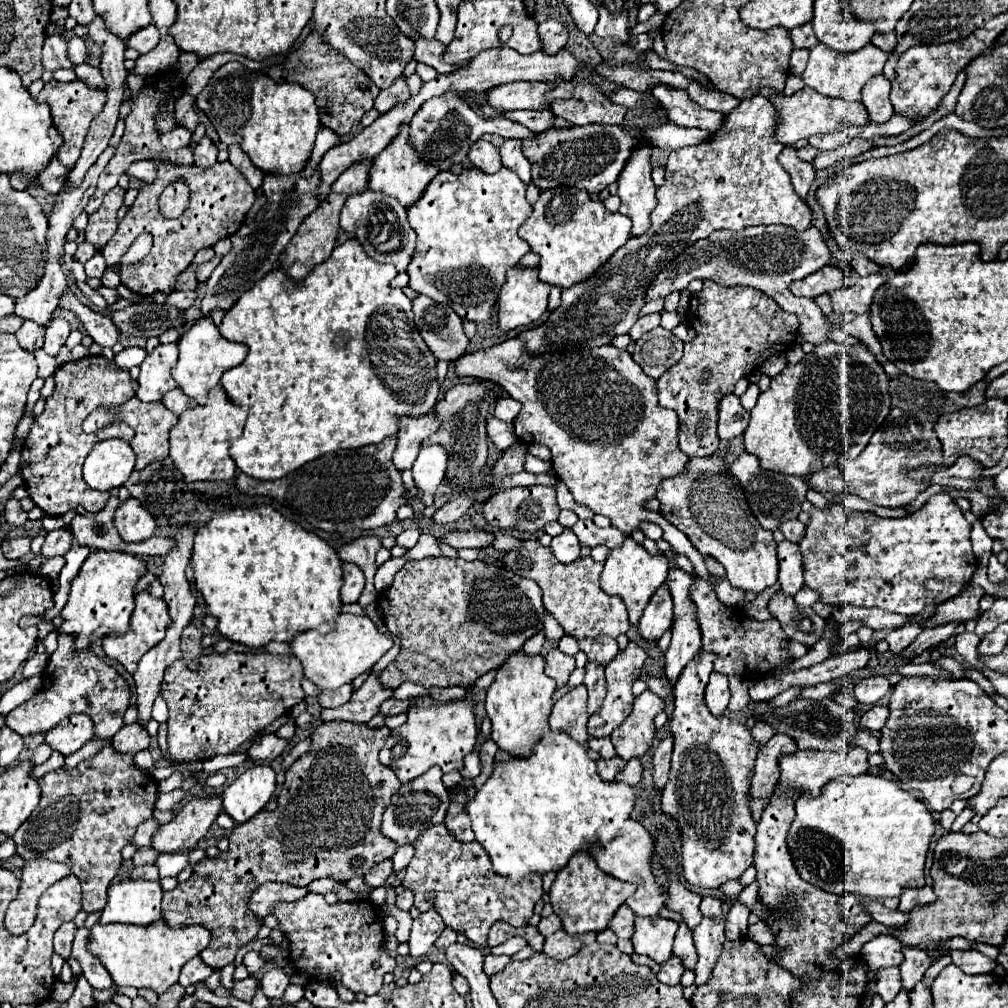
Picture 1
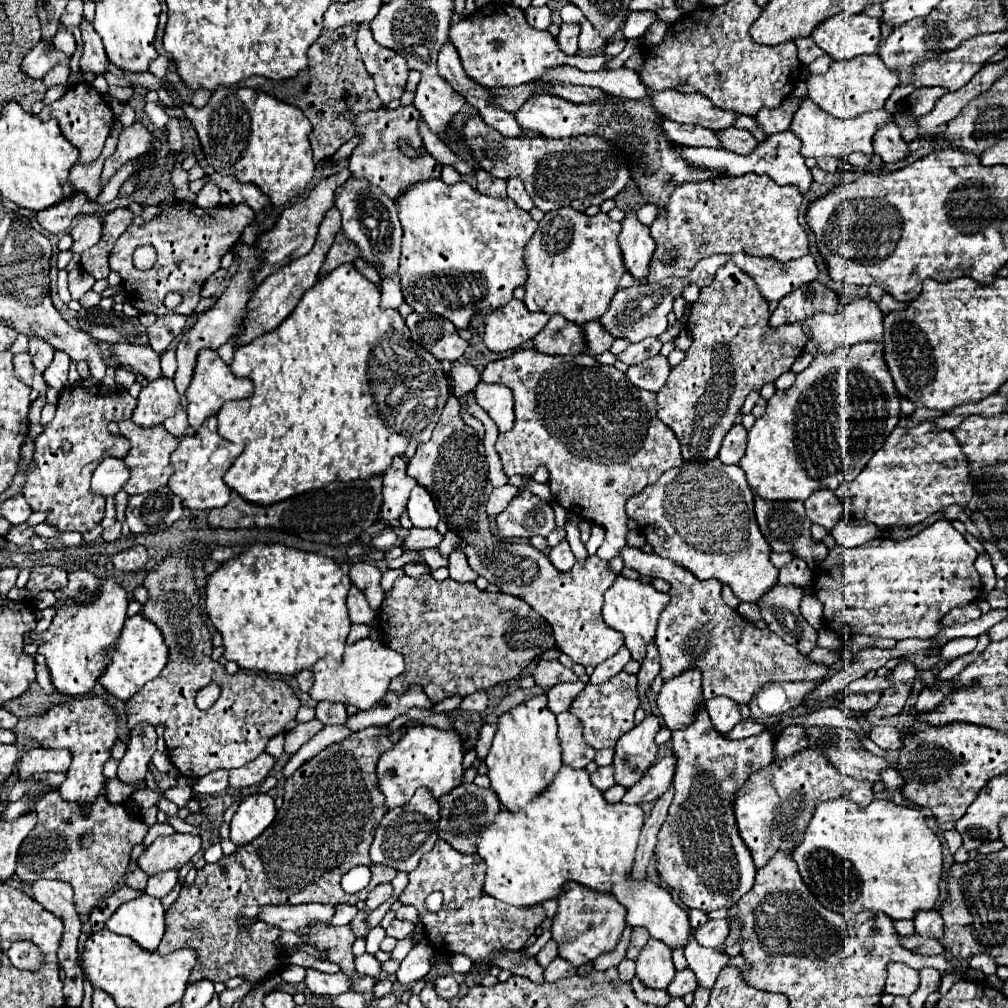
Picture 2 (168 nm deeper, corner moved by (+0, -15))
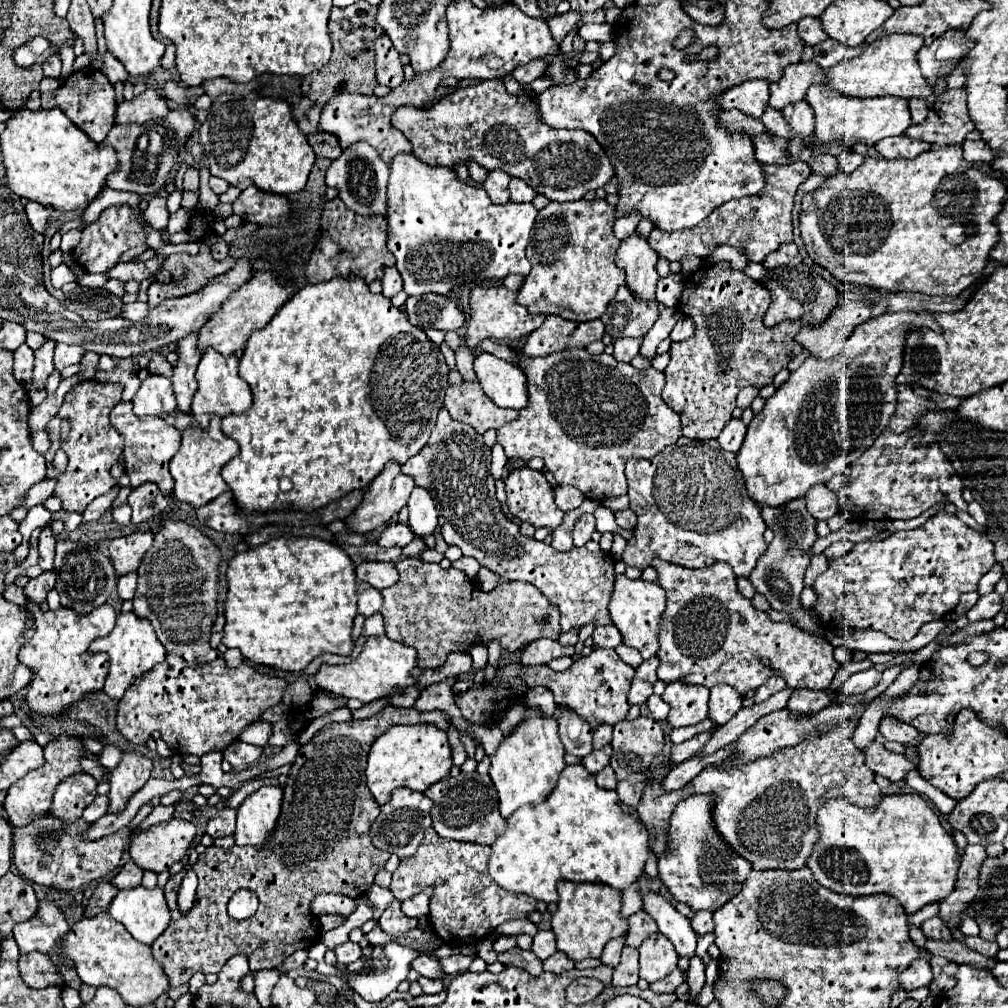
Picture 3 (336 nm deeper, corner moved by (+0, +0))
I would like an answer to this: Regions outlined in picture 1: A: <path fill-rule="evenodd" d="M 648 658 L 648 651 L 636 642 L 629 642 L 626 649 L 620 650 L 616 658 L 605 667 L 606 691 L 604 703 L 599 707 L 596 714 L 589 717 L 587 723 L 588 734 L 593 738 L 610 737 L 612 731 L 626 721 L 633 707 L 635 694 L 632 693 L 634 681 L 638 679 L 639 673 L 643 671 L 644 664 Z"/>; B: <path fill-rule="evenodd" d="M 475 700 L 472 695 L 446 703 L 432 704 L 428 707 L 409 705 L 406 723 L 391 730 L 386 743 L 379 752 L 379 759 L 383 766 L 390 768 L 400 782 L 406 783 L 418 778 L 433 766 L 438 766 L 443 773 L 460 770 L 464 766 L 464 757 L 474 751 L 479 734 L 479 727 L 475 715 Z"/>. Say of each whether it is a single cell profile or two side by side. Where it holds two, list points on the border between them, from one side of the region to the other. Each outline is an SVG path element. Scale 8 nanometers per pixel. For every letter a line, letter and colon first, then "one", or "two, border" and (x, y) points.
A: one
B: one

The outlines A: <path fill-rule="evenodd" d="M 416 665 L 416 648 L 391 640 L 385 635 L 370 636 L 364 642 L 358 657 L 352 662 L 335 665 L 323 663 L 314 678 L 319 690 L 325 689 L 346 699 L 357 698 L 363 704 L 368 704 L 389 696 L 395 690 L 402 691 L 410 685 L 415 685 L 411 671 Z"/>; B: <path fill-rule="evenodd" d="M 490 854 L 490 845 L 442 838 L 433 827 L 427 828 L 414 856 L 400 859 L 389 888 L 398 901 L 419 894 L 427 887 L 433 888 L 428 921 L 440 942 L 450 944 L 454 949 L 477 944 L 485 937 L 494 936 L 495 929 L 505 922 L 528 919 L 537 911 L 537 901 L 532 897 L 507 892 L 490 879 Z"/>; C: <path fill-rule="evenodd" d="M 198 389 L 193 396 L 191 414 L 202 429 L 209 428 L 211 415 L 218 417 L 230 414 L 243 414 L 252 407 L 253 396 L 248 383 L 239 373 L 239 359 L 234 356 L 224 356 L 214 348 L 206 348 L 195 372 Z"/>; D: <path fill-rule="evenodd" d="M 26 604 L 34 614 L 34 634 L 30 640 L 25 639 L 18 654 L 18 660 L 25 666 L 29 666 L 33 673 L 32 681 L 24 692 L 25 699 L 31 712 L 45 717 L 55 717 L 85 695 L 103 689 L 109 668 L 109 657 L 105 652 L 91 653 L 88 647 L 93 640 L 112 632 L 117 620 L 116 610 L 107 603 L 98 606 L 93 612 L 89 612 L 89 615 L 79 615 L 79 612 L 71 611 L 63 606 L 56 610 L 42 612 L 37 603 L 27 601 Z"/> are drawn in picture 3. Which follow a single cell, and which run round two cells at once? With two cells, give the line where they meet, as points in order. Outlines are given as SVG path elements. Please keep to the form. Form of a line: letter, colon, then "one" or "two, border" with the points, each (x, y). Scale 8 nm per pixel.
A: one
B: one
C: one
D: one

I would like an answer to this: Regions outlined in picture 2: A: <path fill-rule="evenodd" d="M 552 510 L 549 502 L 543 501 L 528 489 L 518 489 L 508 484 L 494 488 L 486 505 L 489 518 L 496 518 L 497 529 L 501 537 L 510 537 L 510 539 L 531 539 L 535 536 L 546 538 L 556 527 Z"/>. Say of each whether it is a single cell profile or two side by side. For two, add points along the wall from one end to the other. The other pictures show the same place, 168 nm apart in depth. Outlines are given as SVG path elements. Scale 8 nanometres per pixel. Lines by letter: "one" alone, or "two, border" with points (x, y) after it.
A: two, border (519, 489), (507, 503), (495, 517)

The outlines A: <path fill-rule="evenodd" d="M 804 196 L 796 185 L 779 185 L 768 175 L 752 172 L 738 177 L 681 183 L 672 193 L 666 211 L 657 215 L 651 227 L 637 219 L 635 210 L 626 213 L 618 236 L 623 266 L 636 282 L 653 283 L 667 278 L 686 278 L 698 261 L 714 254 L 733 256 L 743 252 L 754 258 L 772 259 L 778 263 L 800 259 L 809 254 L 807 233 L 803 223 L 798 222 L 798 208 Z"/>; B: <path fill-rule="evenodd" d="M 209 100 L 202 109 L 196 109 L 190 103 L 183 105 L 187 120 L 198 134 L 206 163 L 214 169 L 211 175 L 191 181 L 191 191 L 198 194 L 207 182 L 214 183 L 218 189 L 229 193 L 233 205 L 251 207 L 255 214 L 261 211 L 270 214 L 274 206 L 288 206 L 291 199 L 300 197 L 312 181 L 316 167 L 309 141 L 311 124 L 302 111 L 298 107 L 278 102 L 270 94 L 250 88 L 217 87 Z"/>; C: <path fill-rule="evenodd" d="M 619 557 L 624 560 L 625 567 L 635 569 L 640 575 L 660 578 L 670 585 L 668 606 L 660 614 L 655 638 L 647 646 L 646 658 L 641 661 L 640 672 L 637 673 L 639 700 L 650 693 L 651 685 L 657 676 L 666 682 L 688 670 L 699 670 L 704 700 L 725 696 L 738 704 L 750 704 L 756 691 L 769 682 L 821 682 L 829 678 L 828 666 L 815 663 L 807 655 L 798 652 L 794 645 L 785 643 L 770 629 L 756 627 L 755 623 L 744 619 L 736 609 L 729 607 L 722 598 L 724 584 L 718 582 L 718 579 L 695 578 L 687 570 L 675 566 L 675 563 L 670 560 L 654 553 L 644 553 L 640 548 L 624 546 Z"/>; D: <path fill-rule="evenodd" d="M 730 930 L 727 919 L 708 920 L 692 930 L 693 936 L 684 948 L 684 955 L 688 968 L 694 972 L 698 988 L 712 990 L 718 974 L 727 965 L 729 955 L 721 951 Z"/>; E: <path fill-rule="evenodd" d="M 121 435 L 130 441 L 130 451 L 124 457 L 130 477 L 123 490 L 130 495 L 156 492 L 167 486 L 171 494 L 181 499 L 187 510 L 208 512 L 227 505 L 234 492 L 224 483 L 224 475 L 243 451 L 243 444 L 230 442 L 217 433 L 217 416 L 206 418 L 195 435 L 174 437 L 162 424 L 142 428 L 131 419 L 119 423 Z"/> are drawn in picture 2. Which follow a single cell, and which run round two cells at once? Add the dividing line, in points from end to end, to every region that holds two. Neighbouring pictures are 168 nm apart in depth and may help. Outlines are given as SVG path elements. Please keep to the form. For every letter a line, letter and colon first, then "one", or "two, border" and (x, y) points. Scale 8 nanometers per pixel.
A: two, border (649, 227), (650, 235), (655, 244), (649, 264), (648, 276), (645, 280)
B: two, border (214, 172), (230, 176), (237, 182), (252, 183), (273, 206)
C: two, border (653, 640), (659, 654), (659, 675)
D: two, border (692, 936), (702, 946), (721, 949)
E: two, border (179, 438), (177, 447), (169, 456), (173, 472), (169, 476), (167, 485)

